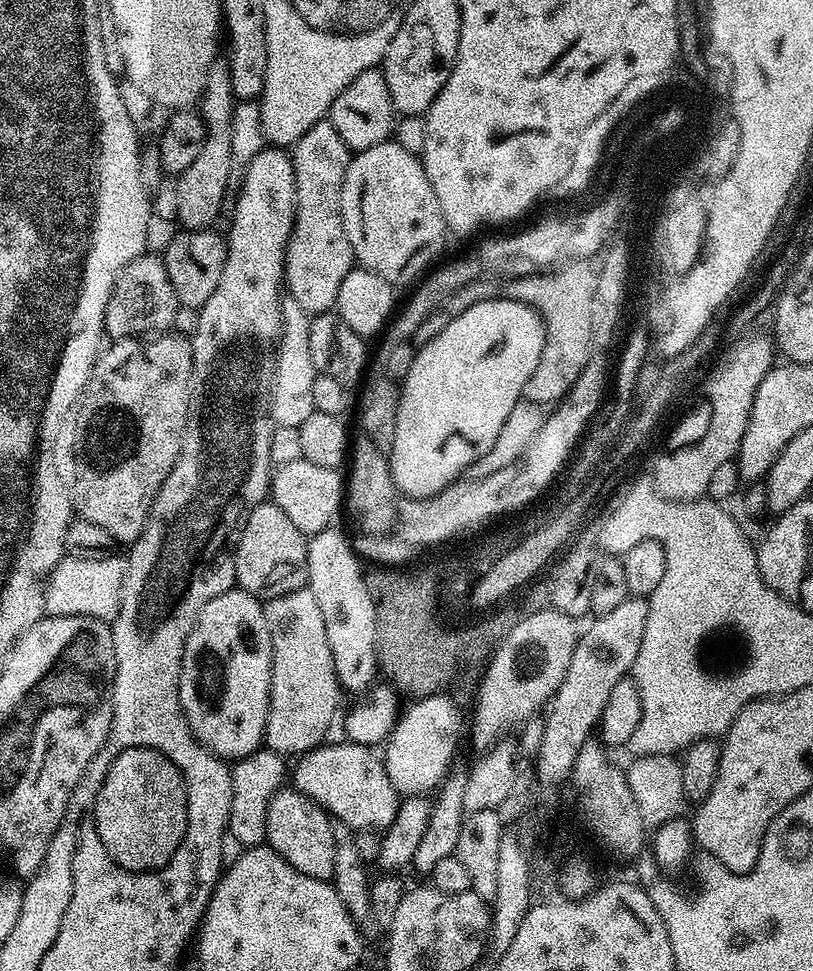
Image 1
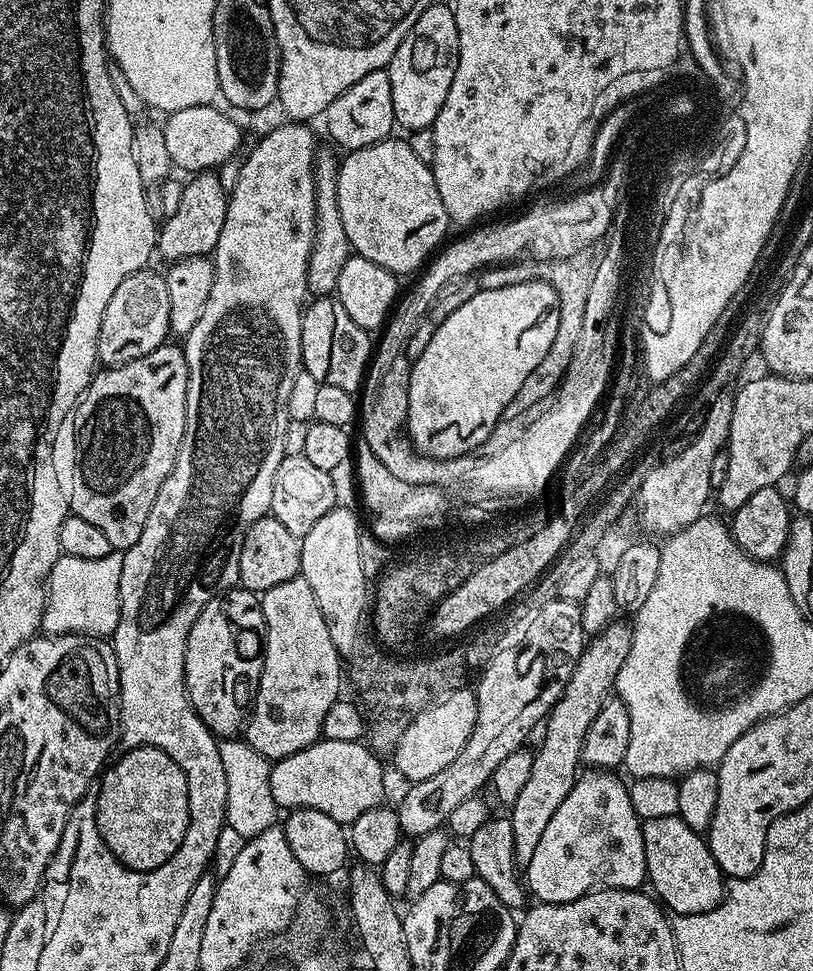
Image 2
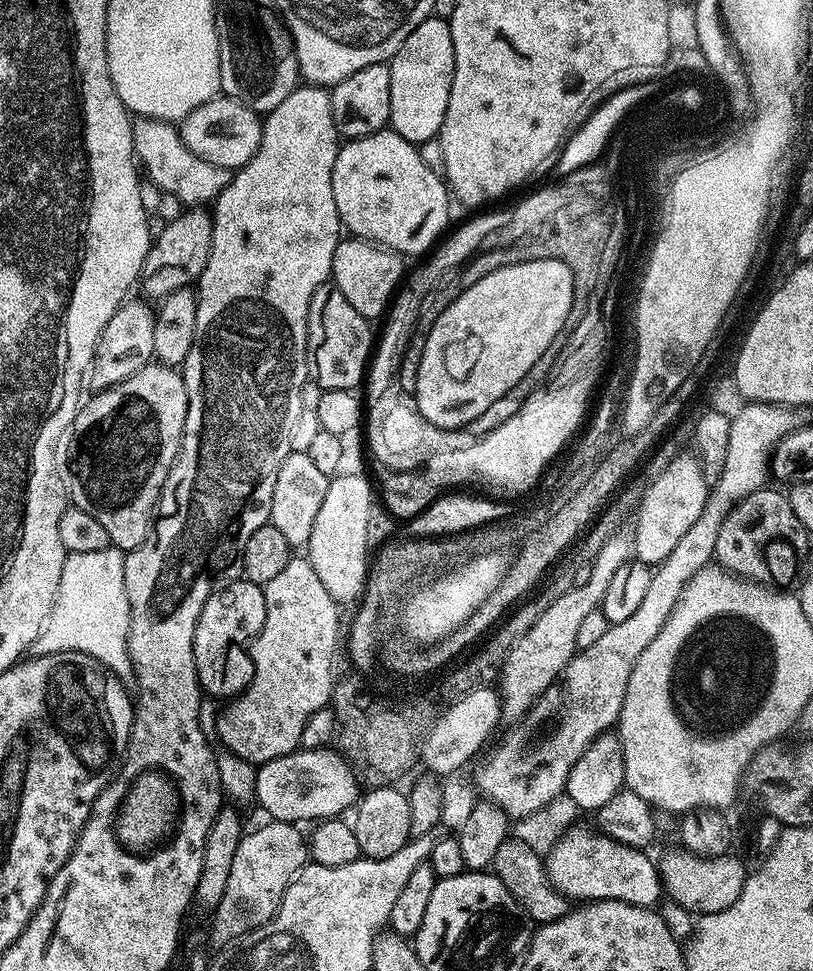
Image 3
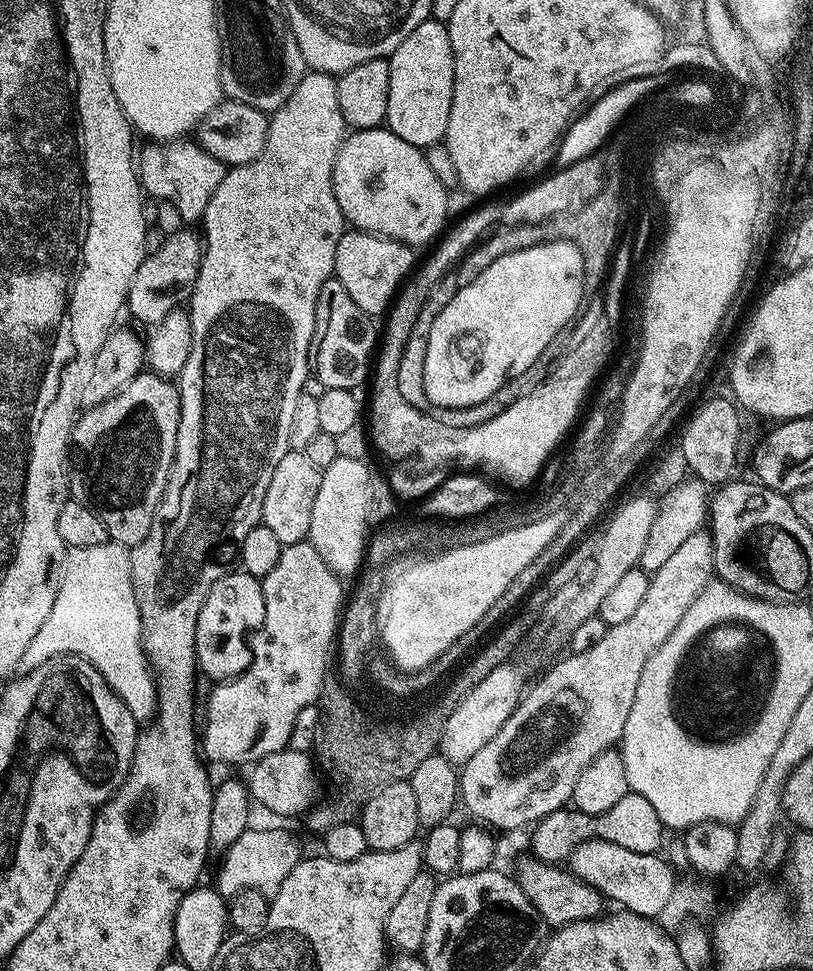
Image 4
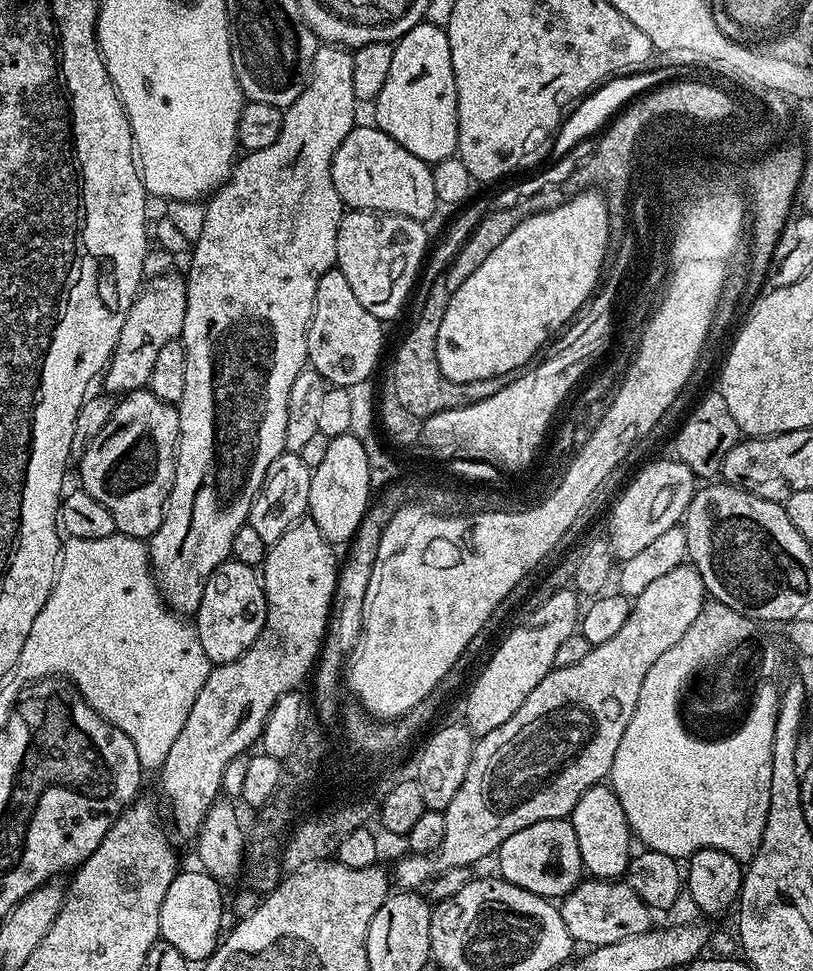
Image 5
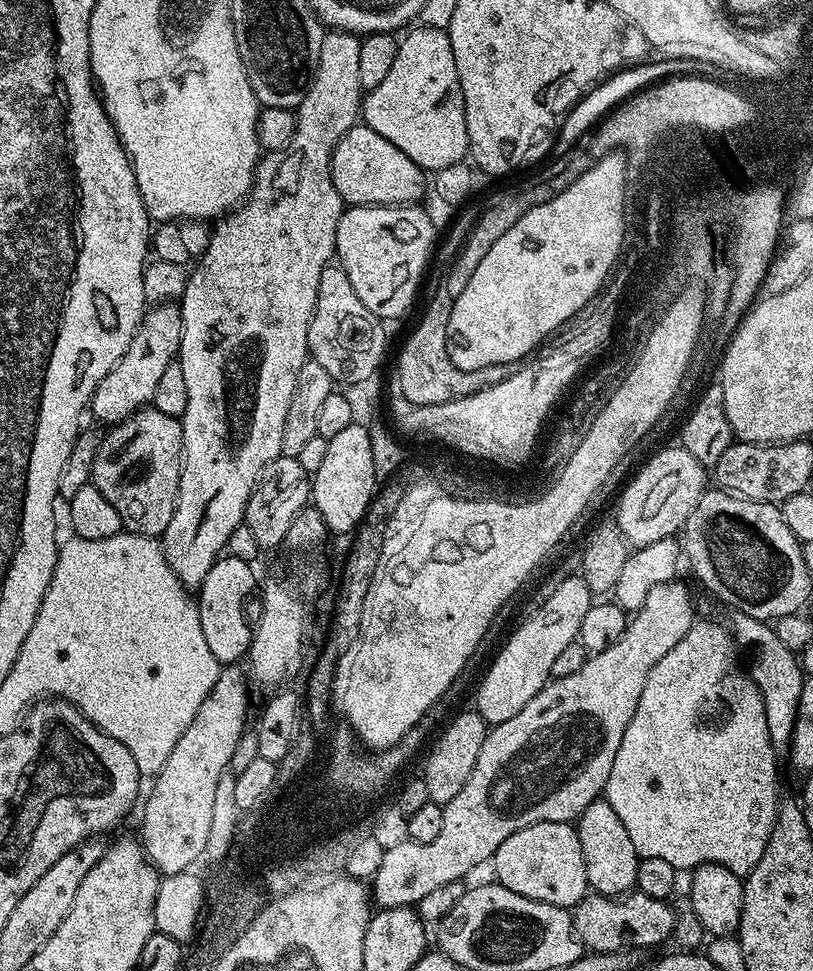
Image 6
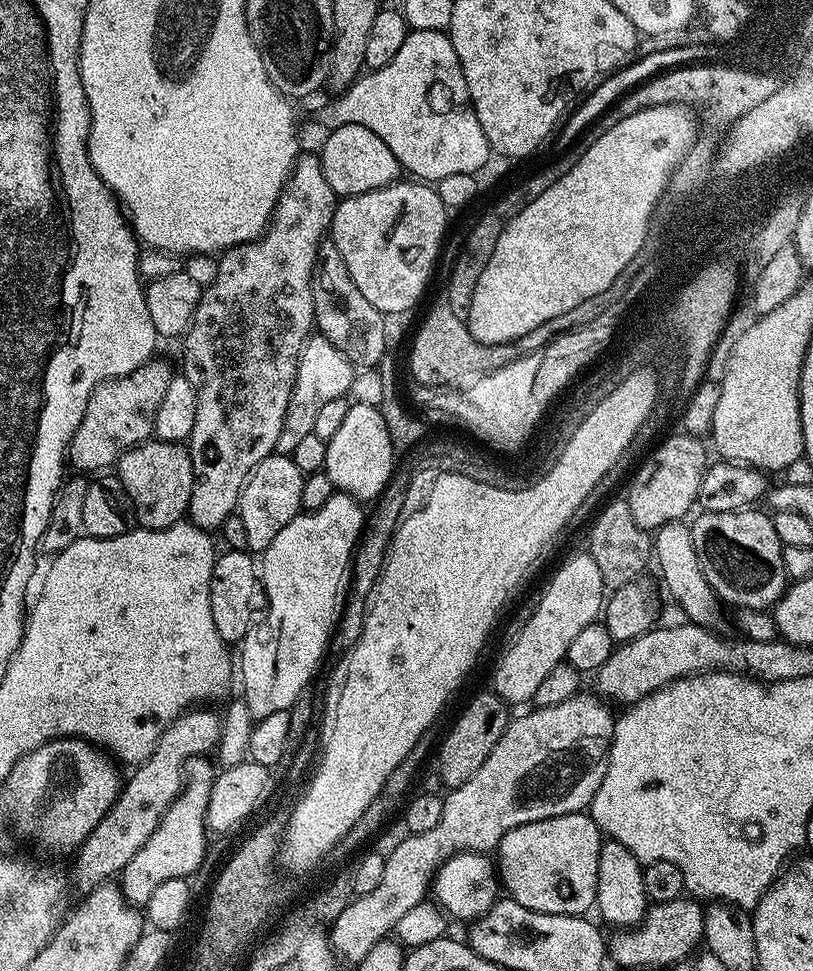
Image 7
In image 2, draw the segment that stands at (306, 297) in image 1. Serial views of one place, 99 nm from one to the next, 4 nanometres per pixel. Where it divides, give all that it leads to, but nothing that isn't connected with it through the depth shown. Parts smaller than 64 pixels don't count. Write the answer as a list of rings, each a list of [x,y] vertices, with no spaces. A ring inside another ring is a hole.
[[[321,147],[316,153],[316,162],[312,166],[314,190],[316,191],[316,229],[314,246],[308,259],[308,291],[313,297],[331,296],[338,286],[338,274],[346,266],[350,255],[350,245],[346,238],[346,226],[342,226],[342,214],[338,214],[338,174],[340,160],[331,152],[331,147]]]

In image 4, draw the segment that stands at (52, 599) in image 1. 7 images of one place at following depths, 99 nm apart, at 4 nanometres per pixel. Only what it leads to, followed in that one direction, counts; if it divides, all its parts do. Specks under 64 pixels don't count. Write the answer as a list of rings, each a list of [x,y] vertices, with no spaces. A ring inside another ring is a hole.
[[[109,542],[68,548],[54,606],[50,606],[46,622],[42,622],[38,634],[34,634],[30,646],[26,646],[26,654],[18,658],[16,672],[23,674],[34,670],[53,656],[79,656],[96,668],[137,722],[148,722],[158,712],[158,684],[152,681],[152,672],[148,669],[150,656],[146,651],[131,561],[129,549],[123,544]]]

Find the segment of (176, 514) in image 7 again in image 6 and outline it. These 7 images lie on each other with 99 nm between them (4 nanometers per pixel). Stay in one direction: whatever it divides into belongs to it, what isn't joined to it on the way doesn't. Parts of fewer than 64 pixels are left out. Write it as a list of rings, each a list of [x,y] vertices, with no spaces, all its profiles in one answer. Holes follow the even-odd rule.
[[[147,407],[139,414],[115,425],[108,437],[99,441],[96,461],[92,467],[91,483],[118,510],[124,528],[138,536],[163,537],[170,518],[174,518],[176,499],[180,490],[180,469],[184,454],[184,426],[175,416],[162,414],[154,407]]]

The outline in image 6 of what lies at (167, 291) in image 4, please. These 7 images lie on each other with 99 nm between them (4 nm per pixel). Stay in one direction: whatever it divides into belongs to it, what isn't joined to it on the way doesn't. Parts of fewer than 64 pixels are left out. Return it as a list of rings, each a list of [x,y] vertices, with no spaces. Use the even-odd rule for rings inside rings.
[[[167,309],[152,310],[154,312],[149,311],[145,315],[142,327],[136,332],[136,337],[133,338],[124,357],[92,391],[90,412],[93,412],[102,423],[108,424],[107,426],[123,424],[125,420],[149,407],[154,392],[158,390],[158,382],[161,381],[162,374],[166,374],[166,370],[180,355],[179,311],[164,310]]]

